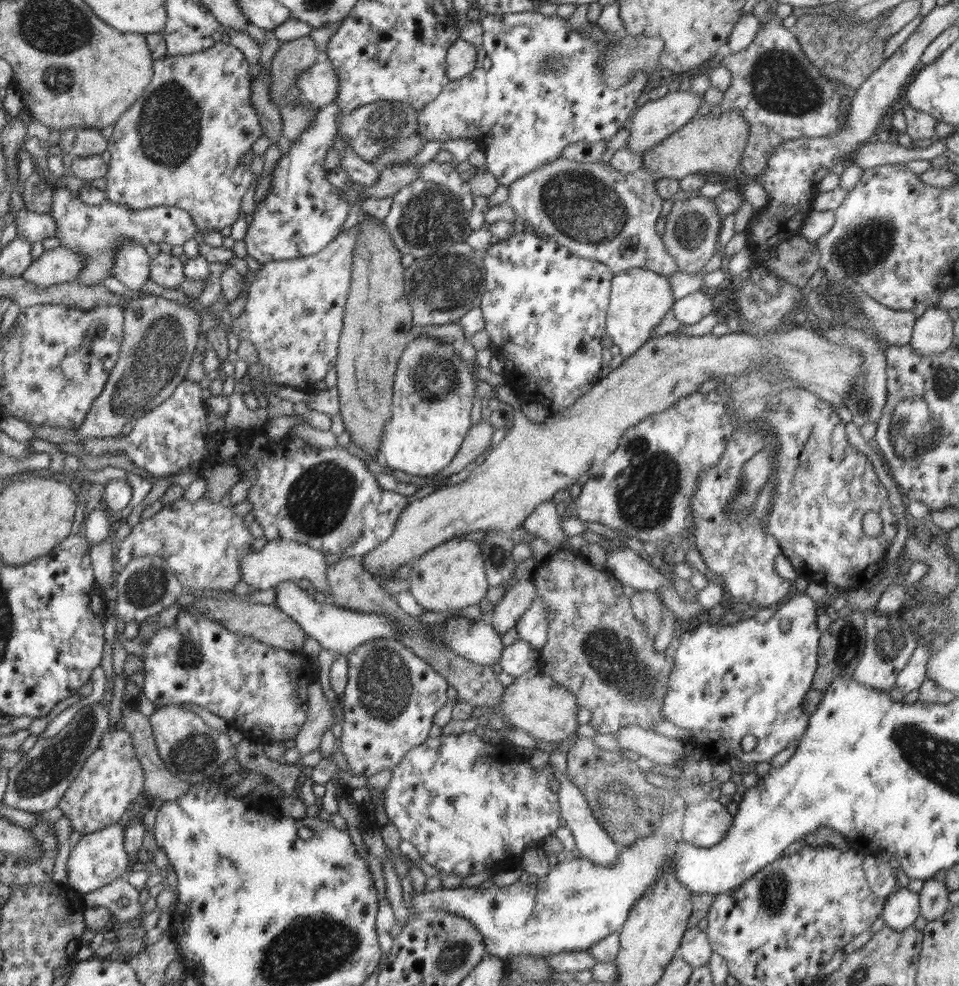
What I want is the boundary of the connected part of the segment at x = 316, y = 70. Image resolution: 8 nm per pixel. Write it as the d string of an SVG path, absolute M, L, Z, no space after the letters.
M320 58L306 72L302 72L302 76L298 76L298 89L304 101L310 102L314 108L336 103L340 81L330 60Z

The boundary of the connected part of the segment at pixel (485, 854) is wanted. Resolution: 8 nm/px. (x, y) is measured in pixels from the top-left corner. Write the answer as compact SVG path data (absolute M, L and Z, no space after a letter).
M472 731L457 735L428 737L422 744L406 752L401 762L392 769L390 782L388 782L388 786L386 786L382 793L383 806L388 820L398 829L401 840L411 842L418 850L420 856L427 863L434 866L434 868L441 870L443 874L457 874L458 876L465 877L469 874L478 874L483 870L510 868L520 865L522 853L530 845L536 844L536 846L541 846L544 837L556 832L560 828L560 819L562 818L558 795L548 787L550 780L553 779L554 769L556 767L552 763L548 763L542 770L538 770L529 763L528 758L522 758L522 755L516 748L506 745L503 740L495 743L476 735Z

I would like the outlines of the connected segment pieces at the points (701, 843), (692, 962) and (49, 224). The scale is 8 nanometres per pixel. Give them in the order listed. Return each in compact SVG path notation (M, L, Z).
M704 800L688 806L682 826L683 840L704 850L718 844L733 826L727 806L715 800Z
M698 926L685 930L676 956L685 960L693 969L707 965L713 950L708 935Z
M22 210L16 214L17 237L30 242L40 242L45 238L56 236L55 218L48 213L38 214L30 210Z

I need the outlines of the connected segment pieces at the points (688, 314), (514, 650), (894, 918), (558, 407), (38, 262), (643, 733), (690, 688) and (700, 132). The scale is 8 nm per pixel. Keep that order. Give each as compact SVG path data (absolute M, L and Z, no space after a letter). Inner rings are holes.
M701 289L677 300L671 308L671 313L675 315L680 325L683 325L696 324L713 310L712 297L706 293L705 289Z
M519 638L514 644L503 648L499 663L506 674L518 678L536 666L538 658L539 653Z
M898 888L885 899L881 917L886 926L902 932L916 922L919 914L919 893Z
M524 230L514 233L510 238L500 240L490 245L481 260L484 265L485 279L484 290L482 293L480 308L483 312L485 327L484 330L489 334L489 349L492 353L504 362L502 376L504 384L508 388L514 388L521 402L538 402L542 408L545 408L552 415L556 415L574 404L583 394L590 392L590 389L598 381L598 372L602 370L602 349L600 344L602 336L605 335L605 324L607 317L607 308L611 295L611 280L613 272L604 263L597 260L586 259L569 251L569 248L560 246L557 242L542 240L535 234L535 231Z
M65 246L45 250L23 272L26 282L46 288L64 282L76 281L85 265L85 256Z
M631 724L614 734L621 748L637 752L655 764L675 765L686 756L685 743Z
M798 593L780 603L780 609L764 624L753 617L736 626L705 623L691 631L680 631L680 642L663 700L663 718L692 732L696 746L713 762L731 758L738 758L746 766L770 762L792 740L799 741L809 723L808 714L802 711L802 702L811 690L817 669L821 637L817 620L815 602L806 593ZM746 734L752 734L757 740L755 749L750 752L742 751L740 746Z
M736 109L724 110L719 117L696 114L691 122L662 140L654 150L642 154L641 173L654 182L664 177L680 180L689 174L701 175L702 172L734 178L738 174L739 162L748 144L748 136L750 125Z

